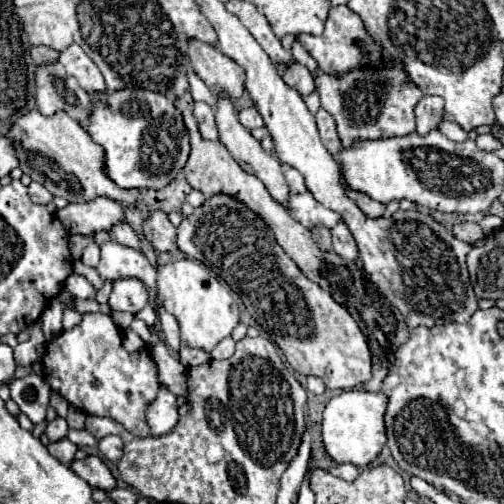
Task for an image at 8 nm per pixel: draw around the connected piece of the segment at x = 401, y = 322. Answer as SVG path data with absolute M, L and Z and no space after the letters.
M185 94L185 98L179 98L177 108L183 114L185 126L189 130L189 138L191 138L191 154L189 160L185 164L185 178L191 184L191 188L201 190L207 198L213 194L229 194L235 196L237 200L245 202L255 214L259 214L265 224L273 230L275 240L279 242L279 246L287 252L287 256L299 266L299 270L313 282L317 282L325 292L329 292L333 296L333 300L341 306L345 306L349 310L349 314L355 318L357 324L361 324L361 328L365 326L365 334L367 334L367 342L373 354L373 376L371 380L365 384L367 390L371 392L379 392L383 388L383 380L387 378L387 374L393 368L395 362L395 352L399 350L399 346L403 346L409 340L409 328L405 324L405 318L401 316L401 312L389 304L377 290L375 286L365 278L363 270L361 270L361 262L359 260L345 260L341 258L337 252L329 250L321 250L319 244L315 242L313 234L309 228L301 226L299 222L295 222L289 214L289 210L285 206L281 206L279 202L275 202L267 188L263 186L263 182L259 178L255 178L253 174L247 174L233 158L231 154L225 150L225 146L221 142L209 142L203 140L199 130L197 130L197 122L191 114L193 110L193 98L191 94Z

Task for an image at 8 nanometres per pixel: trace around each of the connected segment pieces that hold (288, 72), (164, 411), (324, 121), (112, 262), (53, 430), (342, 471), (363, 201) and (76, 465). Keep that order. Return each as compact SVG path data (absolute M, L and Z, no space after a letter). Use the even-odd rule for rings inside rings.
M293 62L293 64L289 64L289 66L285 68L283 80L285 80L287 86L291 86L293 90L297 90L303 98L309 96L309 94L315 90L315 82L313 82L309 70L307 70L305 66L297 64L297 62Z
M163 386L159 388L157 400L147 410L147 420L149 420L153 436L167 434L177 424L179 414L177 414L175 400L177 400L175 394L171 394L167 388L163 388Z
M319 108L319 112L315 114L315 120L317 120L317 128L319 128L319 136L321 136L323 146L333 156L337 156L343 150L343 146L341 146L341 140L339 140L339 134L337 134L337 124L335 124L333 116L329 112L325 112L323 108Z
M109 240L101 246L101 260L97 270L103 280L119 280L119 278L139 278L147 288L155 288L157 270L147 262L147 258L127 246Z
M55 418L55 420L51 420L49 424L47 424L47 438L51 440L51 442L57 442L57 440L63 440L65 436L67 436L67 430L69 430L69 426L67 426L67 422L65 422L65 418Z
M335 464L331 470L327 470L329 474L341 478L341 480L347 480L347 482L353 482L359 474L359 468L353 466L353 464Z
M345 188L345 194L367 214L367 216L371 216L371 218L379 218L379 216L383 216L383 212L385 212L385 206L381 206L381 202L373 202L367 194L361 194L361 192L357 192L357 190L353 190L353 188Z
M87 456L85 460L75 460L71 464L71 468L91 488L103 488L103 490L115 490L117 488L115 476L111 474L111 470L105 466L105 462L99 456Z

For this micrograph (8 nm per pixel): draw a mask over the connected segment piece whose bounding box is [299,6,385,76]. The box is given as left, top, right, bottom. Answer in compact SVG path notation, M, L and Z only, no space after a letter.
M333 6L329 10L329 18L327 18L327 24L325 24L325 30L321 36L301 34L299 42L317 60L319 68L331 76L345 76L347 72L351 72L355 68L363 68L363 66L381 68L385 64L381 44L375 42L367 34L363 20L355 12L351 12L347 6Z

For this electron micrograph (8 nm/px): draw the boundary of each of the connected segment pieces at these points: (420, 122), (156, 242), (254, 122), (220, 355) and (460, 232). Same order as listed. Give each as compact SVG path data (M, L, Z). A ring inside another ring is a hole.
M423 96L415 106L417 134L425 136L429 130L435 130L443 120L443 102L437 96Z
M153 212L143 224L145 238L153 244L157 252L177 252L177 228L169 222L165 212Z
M245 108L245 110L241 110L239 112L239 122L245 128L261 128L263 126L263 118L257 112L257 108Z
M229 336L229 338L223 338L223 340L211 350L211 358L213 358L213 360L225 360L225 358L231 358L233 352L235 352L235 342L233 342L233 338Z
M461 222L461 224L455 224L455 226L453 226L453 234L455 234L457 238L465 240L465 242L475 242L475 240L479 240L479 238L485 236L483 230L481 230L481 226L475 224L475 222Z

